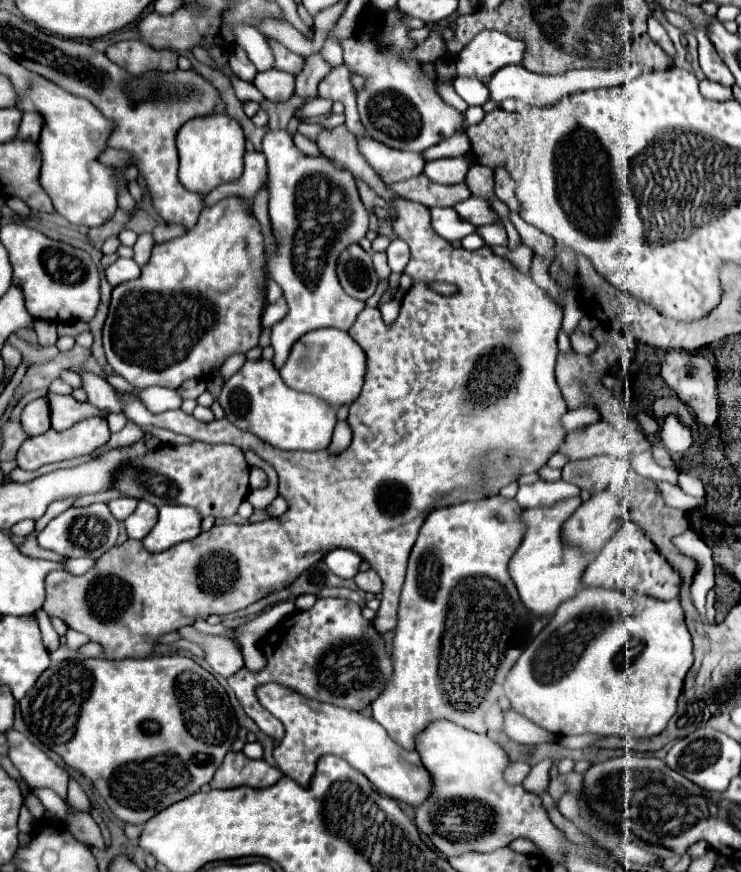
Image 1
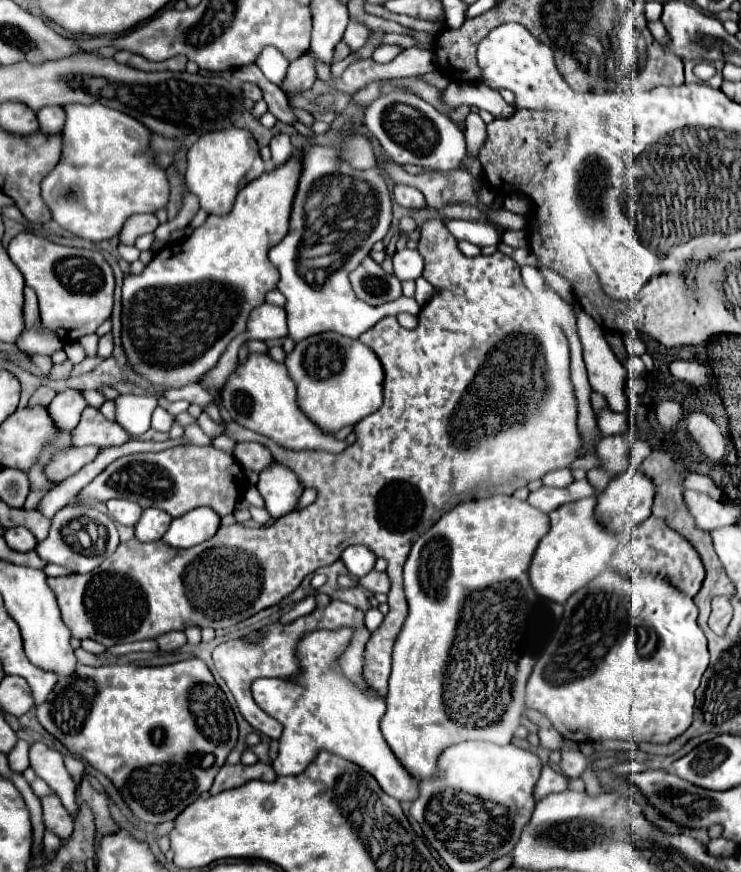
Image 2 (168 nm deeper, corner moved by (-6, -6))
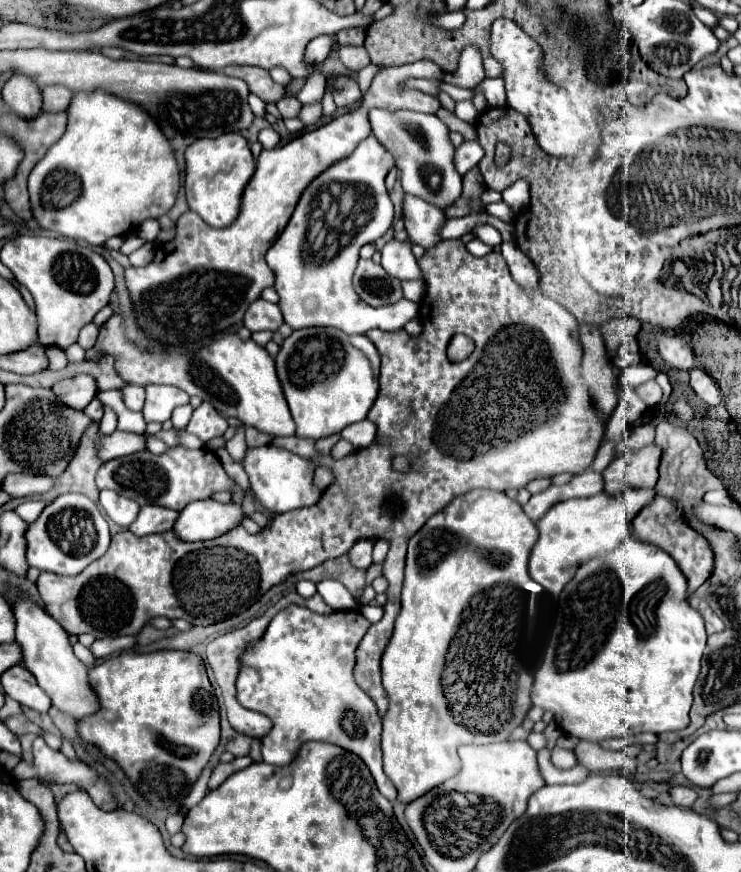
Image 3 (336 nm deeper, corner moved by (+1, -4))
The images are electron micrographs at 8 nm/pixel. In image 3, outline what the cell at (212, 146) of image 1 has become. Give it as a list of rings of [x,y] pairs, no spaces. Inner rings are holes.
[[[227,133],[215,139],[197,139],[187,147],[185,163],[185,193],[191,211],[211,227],[229,227],[239,215],[243,189],[255,173],[255,159],[247,140],[239,133]]]

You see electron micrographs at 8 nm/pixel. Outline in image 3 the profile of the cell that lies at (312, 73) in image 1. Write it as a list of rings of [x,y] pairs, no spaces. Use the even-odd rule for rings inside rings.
[[[367,27],[341,29],[341,31],[337,33],[337,43],[339,43],[339,45],[363,45],[363,41],[365,41],[365,31],[367,31]]]

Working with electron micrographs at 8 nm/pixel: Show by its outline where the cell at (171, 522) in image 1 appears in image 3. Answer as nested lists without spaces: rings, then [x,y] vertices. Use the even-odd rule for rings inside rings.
[[[203,499],[187,505],[179,513],[175,533],[183,541],[207,541],[235,529],[245,517],[243,507],[233,501],[219,503],[215,499]]]

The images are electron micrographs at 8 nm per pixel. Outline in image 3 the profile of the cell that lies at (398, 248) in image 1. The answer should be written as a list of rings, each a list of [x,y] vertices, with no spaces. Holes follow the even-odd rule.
[[[391,239],[385,243],[383,251],[383,269],[401,281],[411,281],[411,279],[423,279],[423,271],[419,269],[419,263],[411,251],[409,241],[397,241]]]

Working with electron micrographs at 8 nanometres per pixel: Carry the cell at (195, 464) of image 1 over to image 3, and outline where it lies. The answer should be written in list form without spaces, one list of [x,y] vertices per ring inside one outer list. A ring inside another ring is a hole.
[[[173,447],[165,455],[133,453],[101,465],[97,473],[97,487],[111,489],[137,501],[139,505],[161,505],[167,509],[181,511],[185,505],[209,499],[217,491],[233,491],[235,481],[225,473],[219,457],[207,449],[191,451],[185,447]]]

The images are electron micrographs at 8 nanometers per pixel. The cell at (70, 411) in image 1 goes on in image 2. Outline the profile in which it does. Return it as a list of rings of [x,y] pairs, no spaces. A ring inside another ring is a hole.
[[[86,407],[82,411],[80,423],[72,431],[72,445],[96,445],[100,449],[110,445],[122,445],[128,441],[128,433],[116,423],[108,421],[98,409]]]

